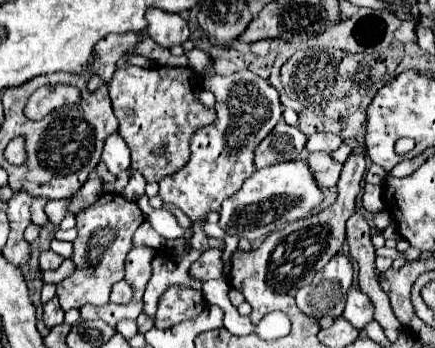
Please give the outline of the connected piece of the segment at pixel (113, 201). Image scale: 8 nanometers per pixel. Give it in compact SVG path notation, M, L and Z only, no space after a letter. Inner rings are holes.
M102 193L94 205L82 209L76 215L76 231L78 231L78 237L74 239L74 253L70 257L72 263L74 263L74 271L72 271L70 277L62 279L56 285L56 295L58 295L60 307L64 311L80 309L86 303L92 303L92 305L106 305L108 303L112 285L124 277L124 257L132 249L132 235L134 235L134 231L142 223L144 223L144 215L142 215L140 207L136 203L132 203L132 201L126 201L118 193Z

